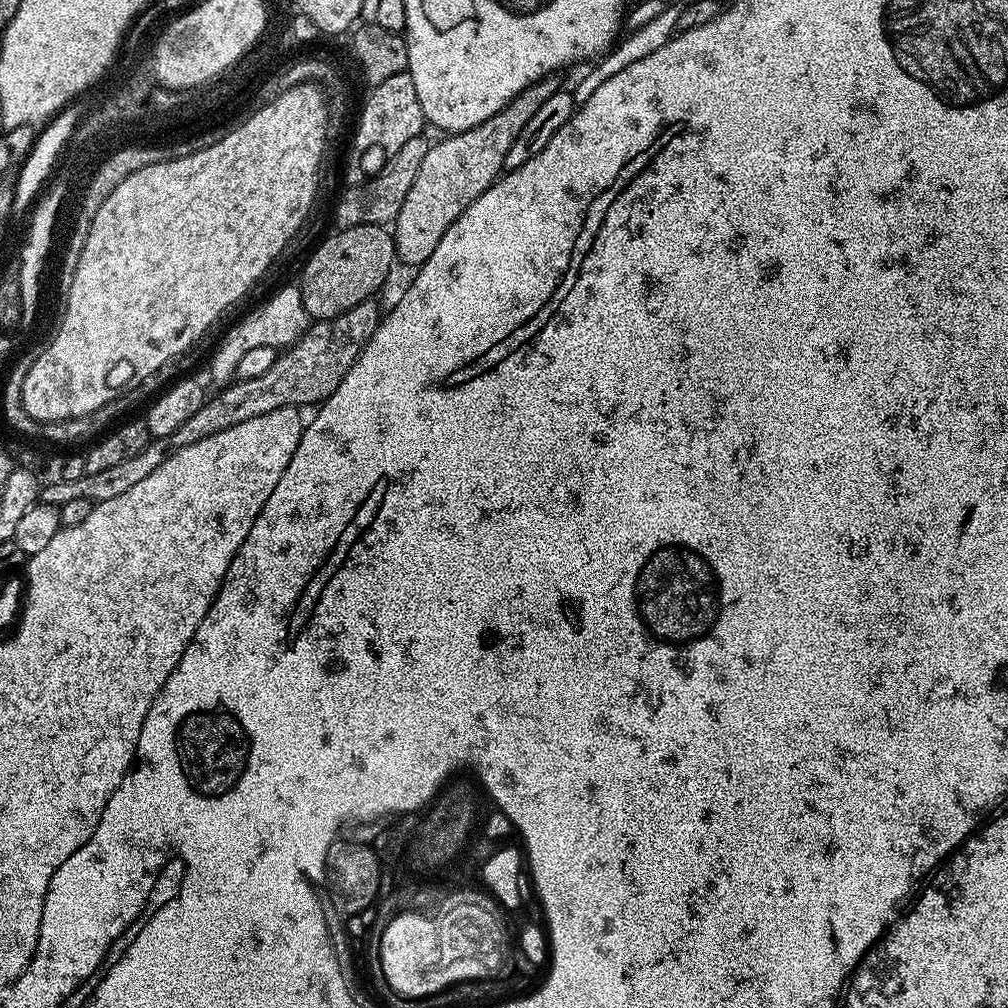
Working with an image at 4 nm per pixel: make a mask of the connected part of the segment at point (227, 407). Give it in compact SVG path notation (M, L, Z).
M371 299L354 306L354 310L346 310L346 314L315 321L295 344L277 355L266 374L258 374L258 378L235 379L221 387L217 391L220 393L217 396L209 395L198 414L186 418L186 422L182 422L174 434L149 439L147 446L139 454L134 454L134 458L125 458L107 470L98 470L98 474L85 472L82 478L74 482L60 480L56 484L45 483L40 489L39 503L61 506L74 499L88 499L93 504L110 502L110 498L118 498L118 494L126 494L126 490L132 489L137 482L150 478L150 474L154 474L154 470L158 470L158 466L162 466L162 462L166 462L173 452L206 438L209 432L226 430L226 426L238 426L238 422L246 422L258 414L268 414L270 410L323 404L330 394L334 394L334 390L338 390L338 382L350 374L350 366L354 366L366 342L370 342L381 319L381 307L375 299Z

